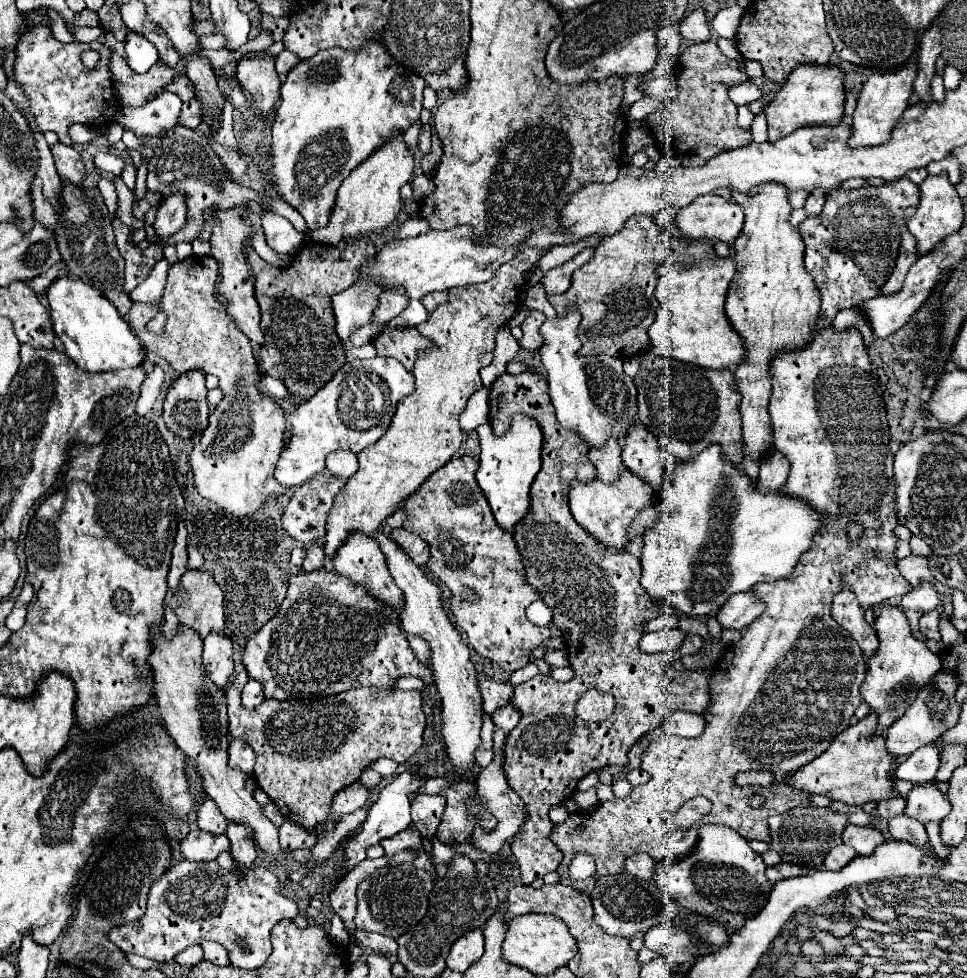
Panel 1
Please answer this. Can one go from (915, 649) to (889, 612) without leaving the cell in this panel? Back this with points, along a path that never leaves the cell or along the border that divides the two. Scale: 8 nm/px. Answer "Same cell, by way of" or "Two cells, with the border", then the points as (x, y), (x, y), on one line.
Same cell, by way of (904, 648)

